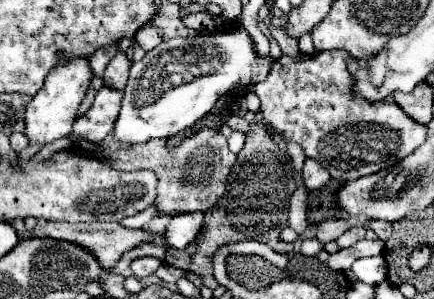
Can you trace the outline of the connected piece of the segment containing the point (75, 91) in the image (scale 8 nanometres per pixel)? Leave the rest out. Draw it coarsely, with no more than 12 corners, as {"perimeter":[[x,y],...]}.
{"perimeter":[[88,59],[54,67],[28,103],[24,135],[48,145],[72,131]]}

